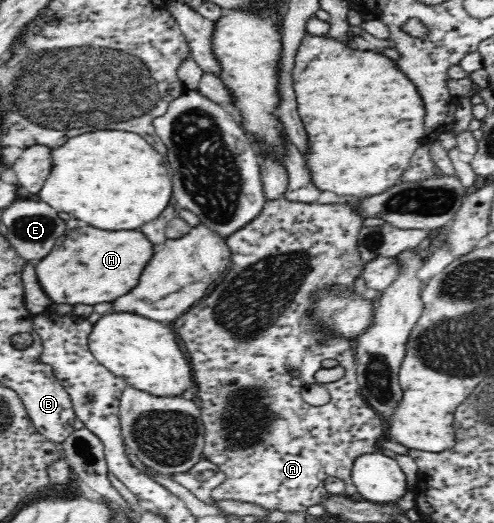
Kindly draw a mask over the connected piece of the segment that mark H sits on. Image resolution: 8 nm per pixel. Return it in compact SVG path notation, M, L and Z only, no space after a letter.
M73 228L65 230L65 234L56 240L53 248L47 252L36 266L37 278L49 299L59 304L99 304L99 302L114 302L117 298L129 294L141 280L141 274L153 259L151 240L141 230L123 230L123 232L105 232L99 228Z

